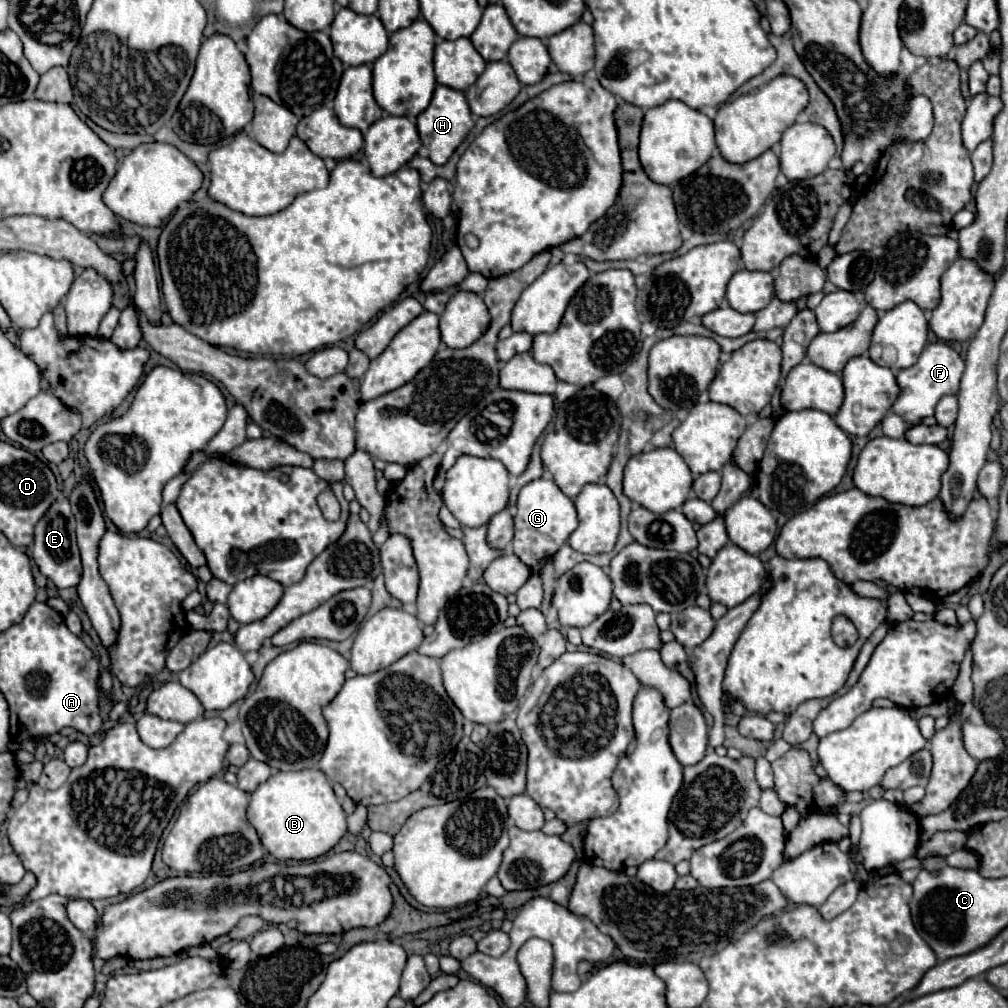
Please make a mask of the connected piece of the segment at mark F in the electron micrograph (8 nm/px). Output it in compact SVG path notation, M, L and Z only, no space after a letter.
M944 342L928 344L914 366L904 368L896 374L896 380L900 386L900 396L896 398L892 412L898 414L910 426L920 424L926 416L934 416L934 408L942 396L958 394L962 372L964 372L964 362L956 350L952 350Z

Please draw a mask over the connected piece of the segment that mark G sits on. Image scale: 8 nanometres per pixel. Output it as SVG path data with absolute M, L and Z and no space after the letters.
M538 478L528 482L516 502L516 514L514 514L514 538L512 548L514 554L532 570L532 574L538 574L542 560L554 556L562 544L566 544L568 536L576 530L578 518L574 502L562 494L562 490L554 484L550 478Z

